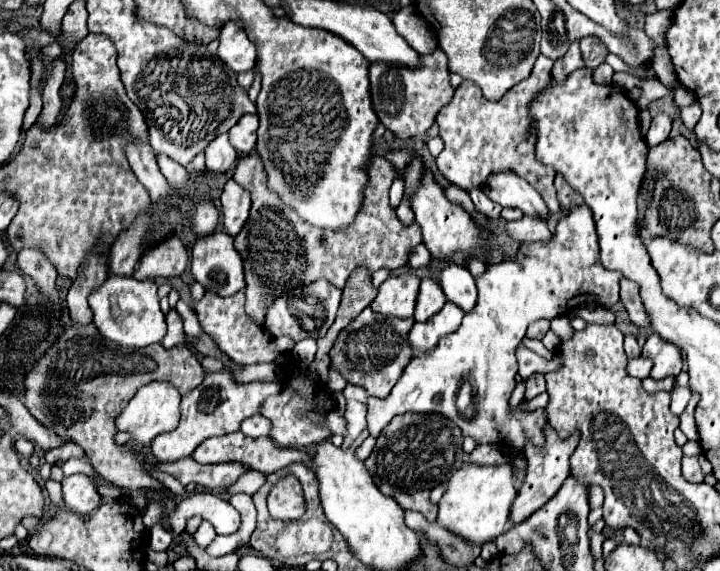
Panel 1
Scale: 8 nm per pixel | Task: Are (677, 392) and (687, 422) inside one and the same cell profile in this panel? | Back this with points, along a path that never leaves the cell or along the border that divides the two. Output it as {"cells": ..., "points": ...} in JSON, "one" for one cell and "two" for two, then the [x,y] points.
{"cells":"two","points":[[679,416],[682,415],[682,413],[684,412],[689,403],[689,400],[691,399],[691,390]]}

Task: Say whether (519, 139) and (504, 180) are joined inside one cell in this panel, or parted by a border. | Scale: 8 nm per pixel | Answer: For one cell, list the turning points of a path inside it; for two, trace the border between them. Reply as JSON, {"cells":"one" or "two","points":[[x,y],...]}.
{"cells":"two","points":[[481,188],[486,182],[487,176],[498,171],[512,170],[516,175],[526,179],[538,191],[544,203],[548,206],[549,214]]}

